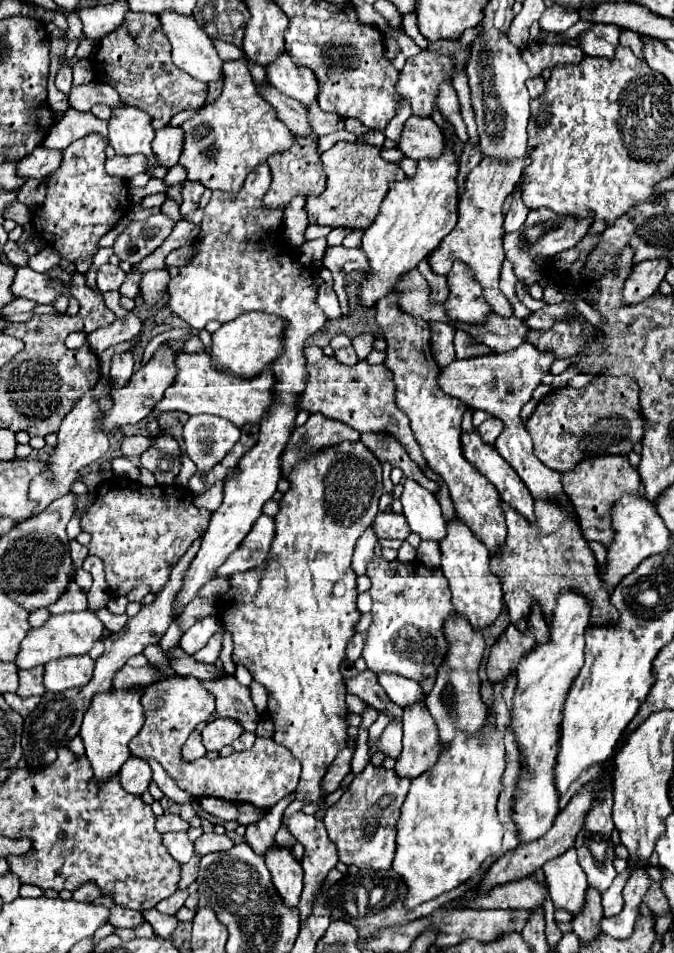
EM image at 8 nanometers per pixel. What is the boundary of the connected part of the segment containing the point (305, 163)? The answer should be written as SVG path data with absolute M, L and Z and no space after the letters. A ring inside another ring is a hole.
M294 135L294 137L296 137L296 143L288 151L282 151L280 155L272 155L272 159L268 159L268 165L272 169L272 185L270 185L268 193L264 195L266 207L286 209L288 203L292 201L292 197L296 197L296 195L308 197L310 193L320 195L324 191L326 175L324 175L322 161L320 161L318 141L316 139L300 139L298 135Z

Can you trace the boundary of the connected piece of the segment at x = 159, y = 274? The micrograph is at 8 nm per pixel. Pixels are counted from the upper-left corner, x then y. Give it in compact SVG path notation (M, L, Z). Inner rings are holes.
M166 269L144 273L144 275L142 275L142 281L140 281L140 291L142 291L144 301L146 301L148 305L160 303L162 293L168 289L168 283L170 283L170 275L168 275Z

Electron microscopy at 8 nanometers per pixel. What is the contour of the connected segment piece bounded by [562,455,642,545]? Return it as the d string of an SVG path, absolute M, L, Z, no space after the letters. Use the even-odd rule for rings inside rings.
M604 455L604 457L588 457L582 459L572 471L562 473L562 487L568 499L574 505L574 511L578 513L580 529L584 539L600 541L604 545L610 545L614 531L610 527L610 509L614 501L618 501L624 493L638 495L640 489L640 475L630 465L626 455Z

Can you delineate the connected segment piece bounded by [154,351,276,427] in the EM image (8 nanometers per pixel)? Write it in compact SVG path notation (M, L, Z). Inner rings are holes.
M206 351L202 353L176 353L176 379L172 387L164 393L164 399L154 407L154 415L160 415L164 411L184 411L188 415L198 413L210 413L224 417L232 421L234 425L242 427L246 423L260 423L264 413L268 411L272 399L274 399L274 375L270 369L264 369L254 379L236 379L230 375L224 375L216 371L210 363L210 355Z

